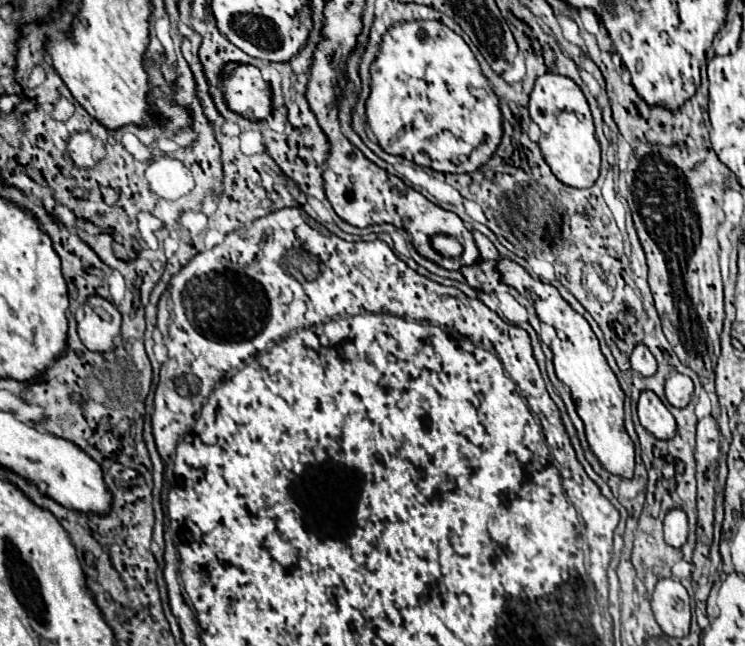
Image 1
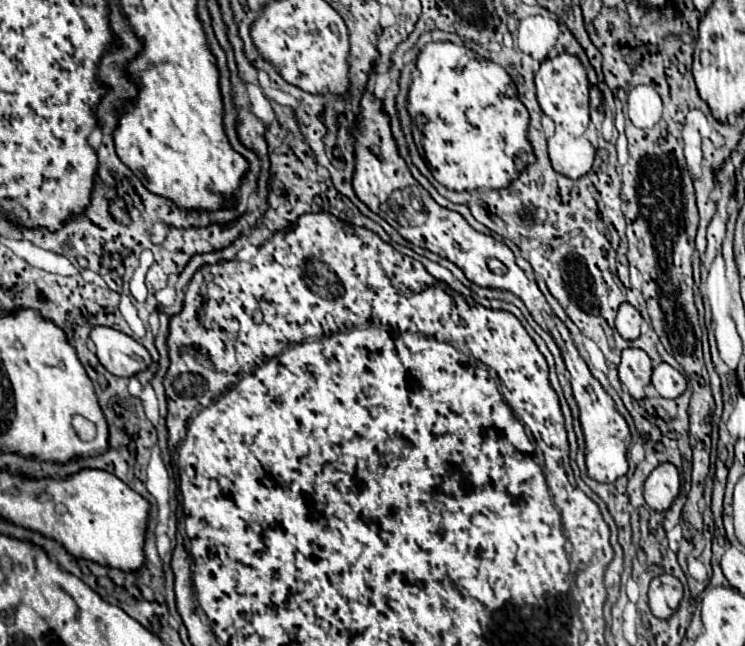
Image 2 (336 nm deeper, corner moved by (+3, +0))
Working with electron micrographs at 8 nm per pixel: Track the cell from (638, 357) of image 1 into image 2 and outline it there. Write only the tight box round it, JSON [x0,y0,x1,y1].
[616,304,642,340]

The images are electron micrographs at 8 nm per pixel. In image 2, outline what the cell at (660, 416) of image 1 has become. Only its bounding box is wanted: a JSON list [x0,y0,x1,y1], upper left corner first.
[620,348,652,400]

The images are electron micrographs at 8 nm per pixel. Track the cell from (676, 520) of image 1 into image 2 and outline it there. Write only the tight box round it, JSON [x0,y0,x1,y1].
[644,464,680,512]

